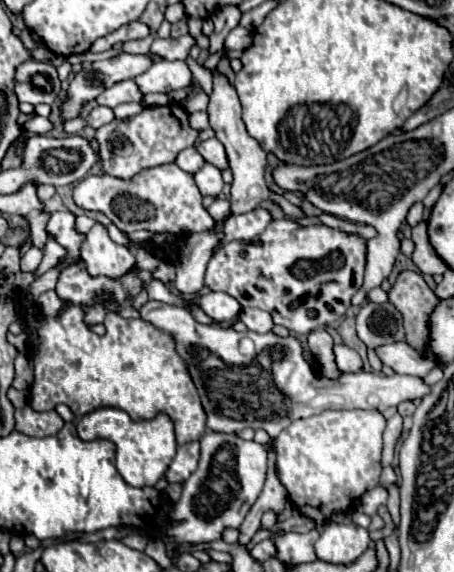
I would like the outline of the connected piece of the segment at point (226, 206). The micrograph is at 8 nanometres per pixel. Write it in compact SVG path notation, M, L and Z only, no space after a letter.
M228 199L214 201L214 203L208 207L208 211L210 211L210 215L212 215L216 221L220 221L222 217L226 217L226 215L230 213L230 201L228 201Z

